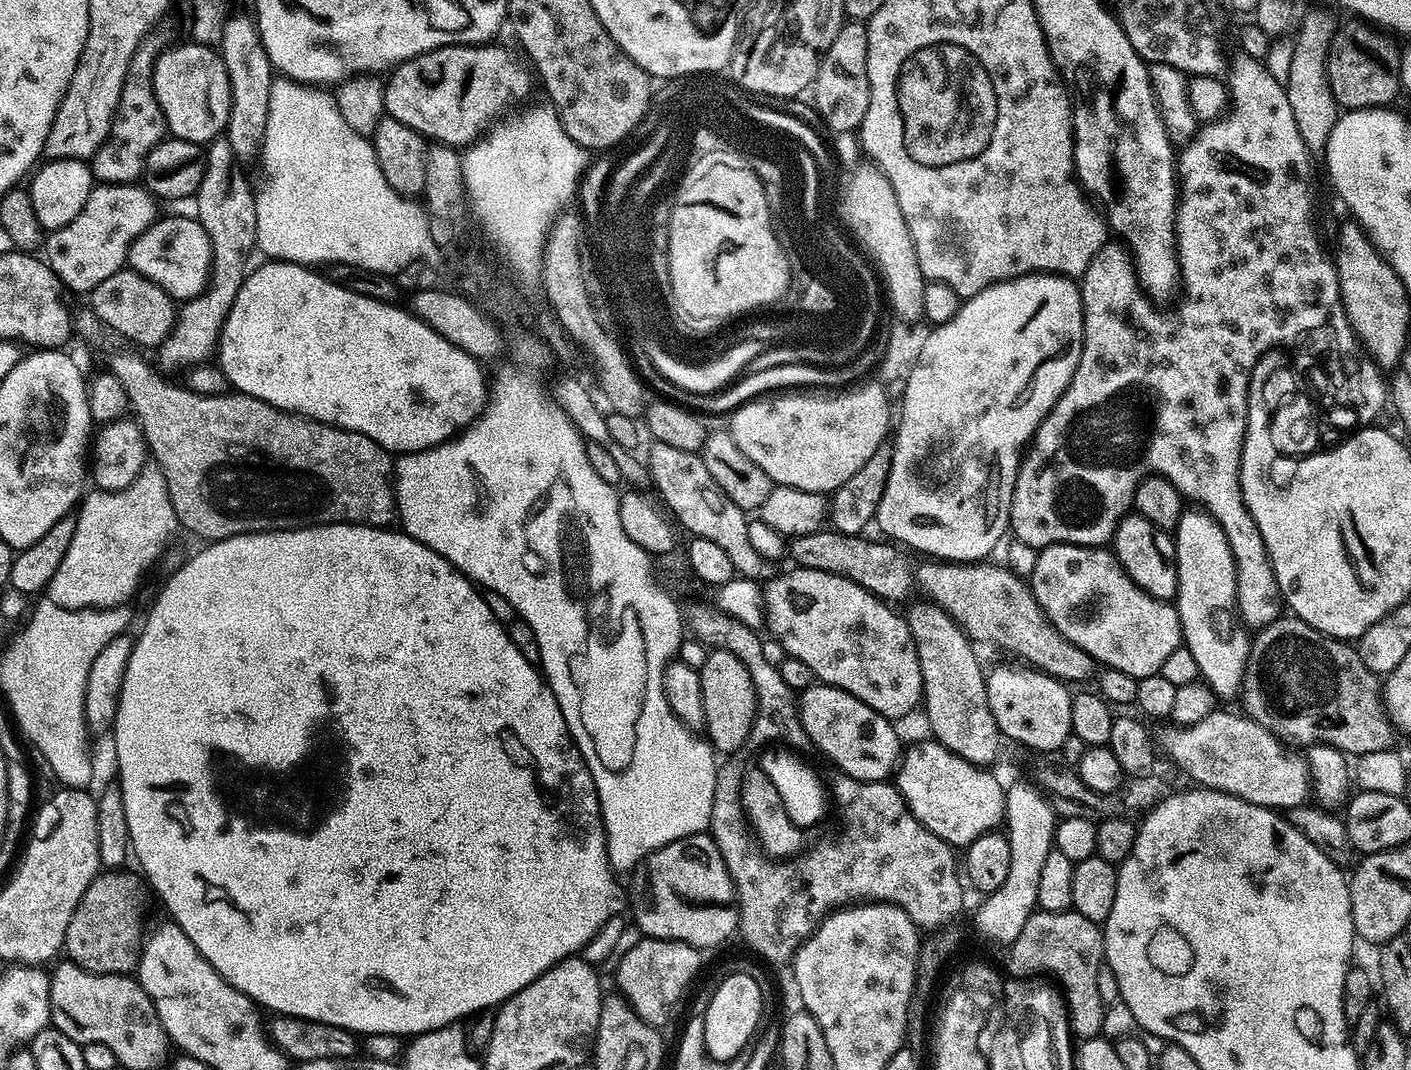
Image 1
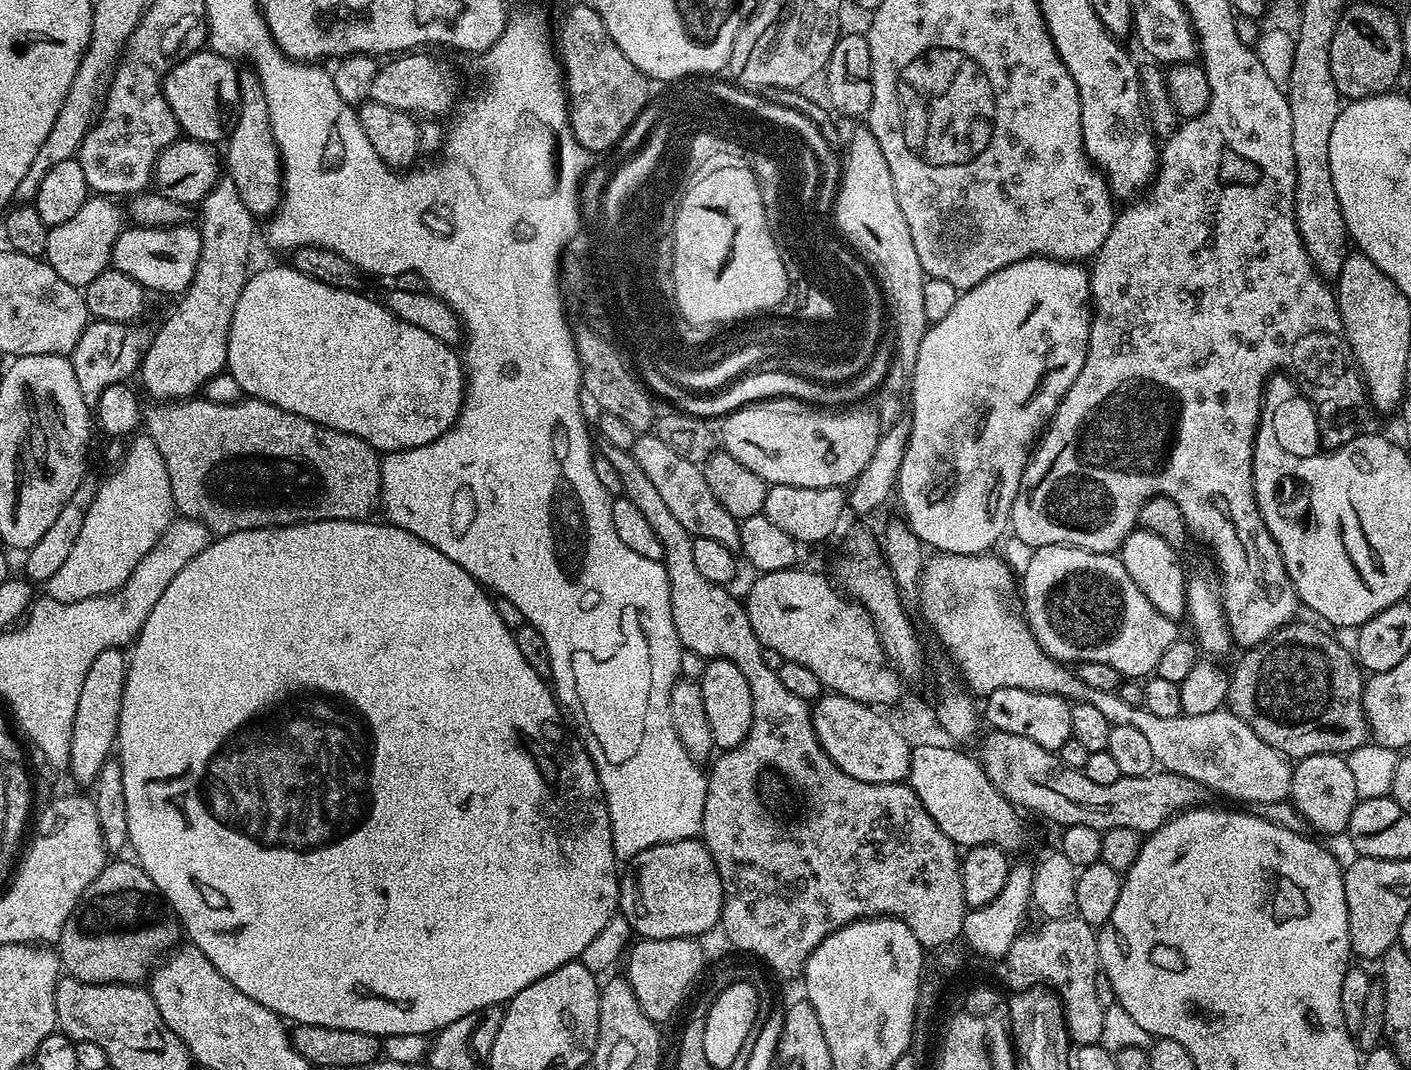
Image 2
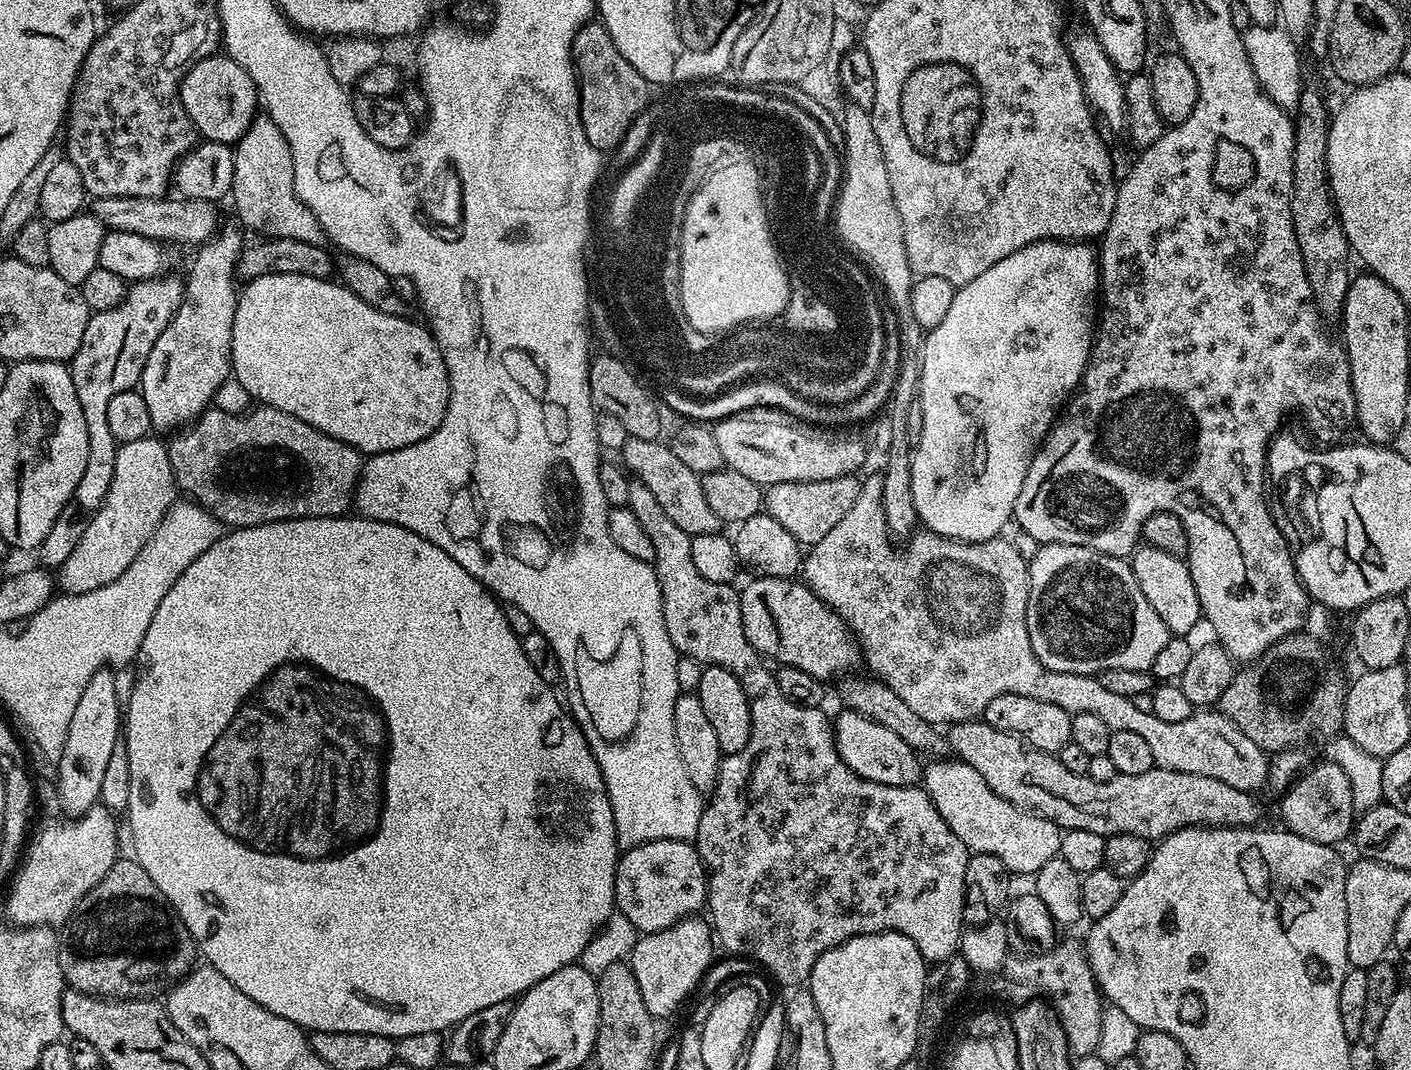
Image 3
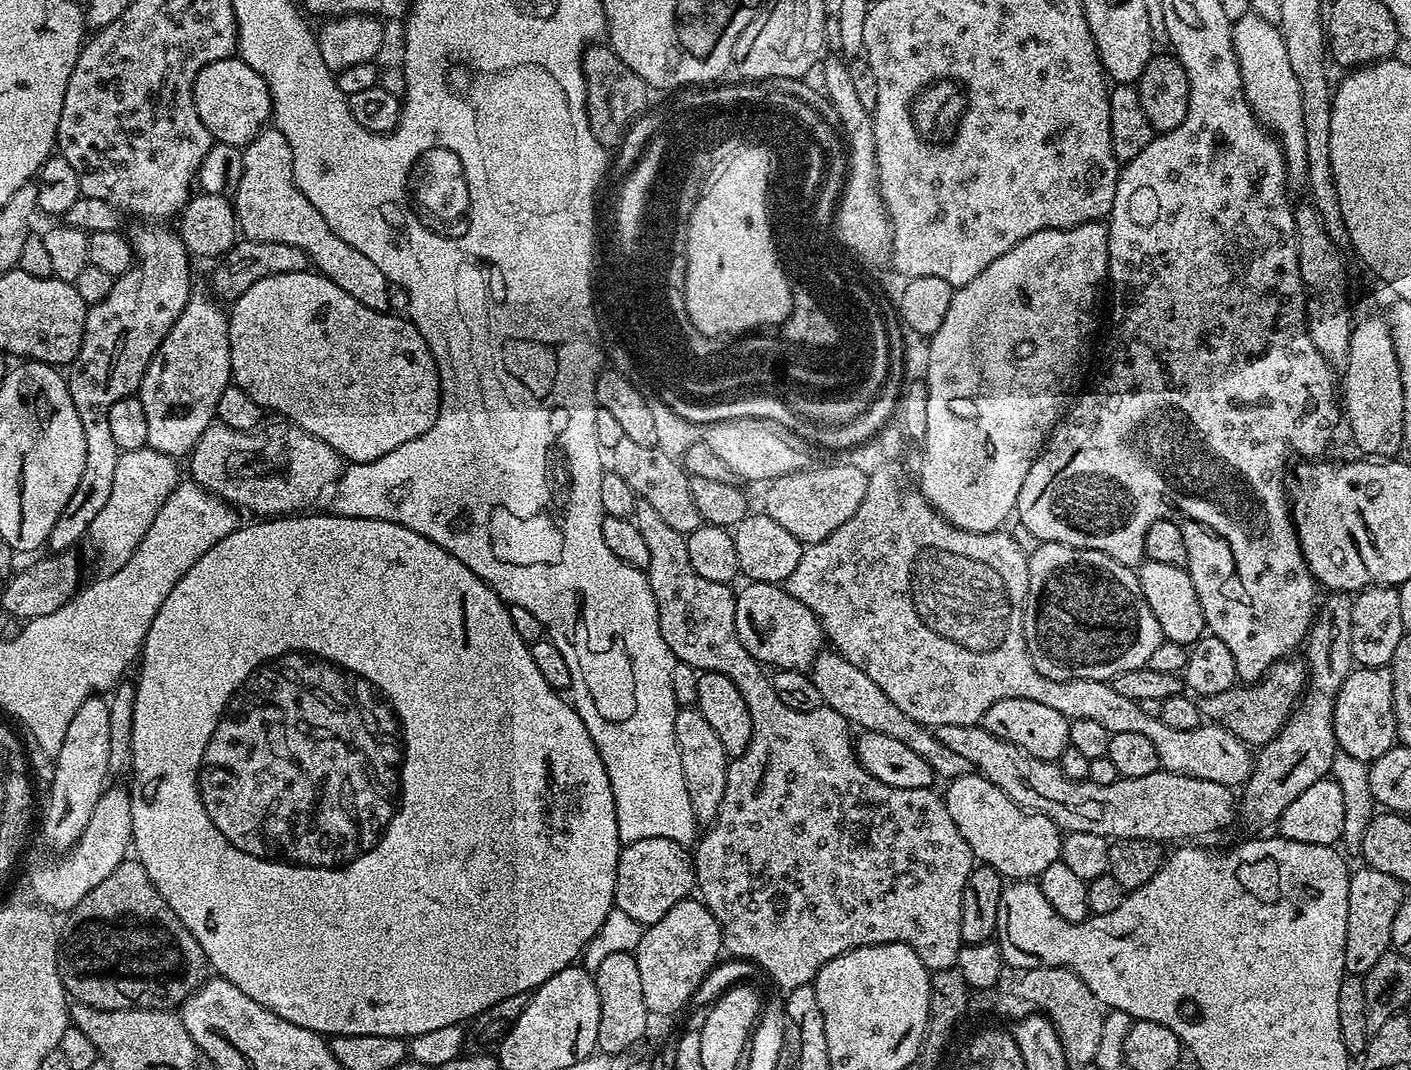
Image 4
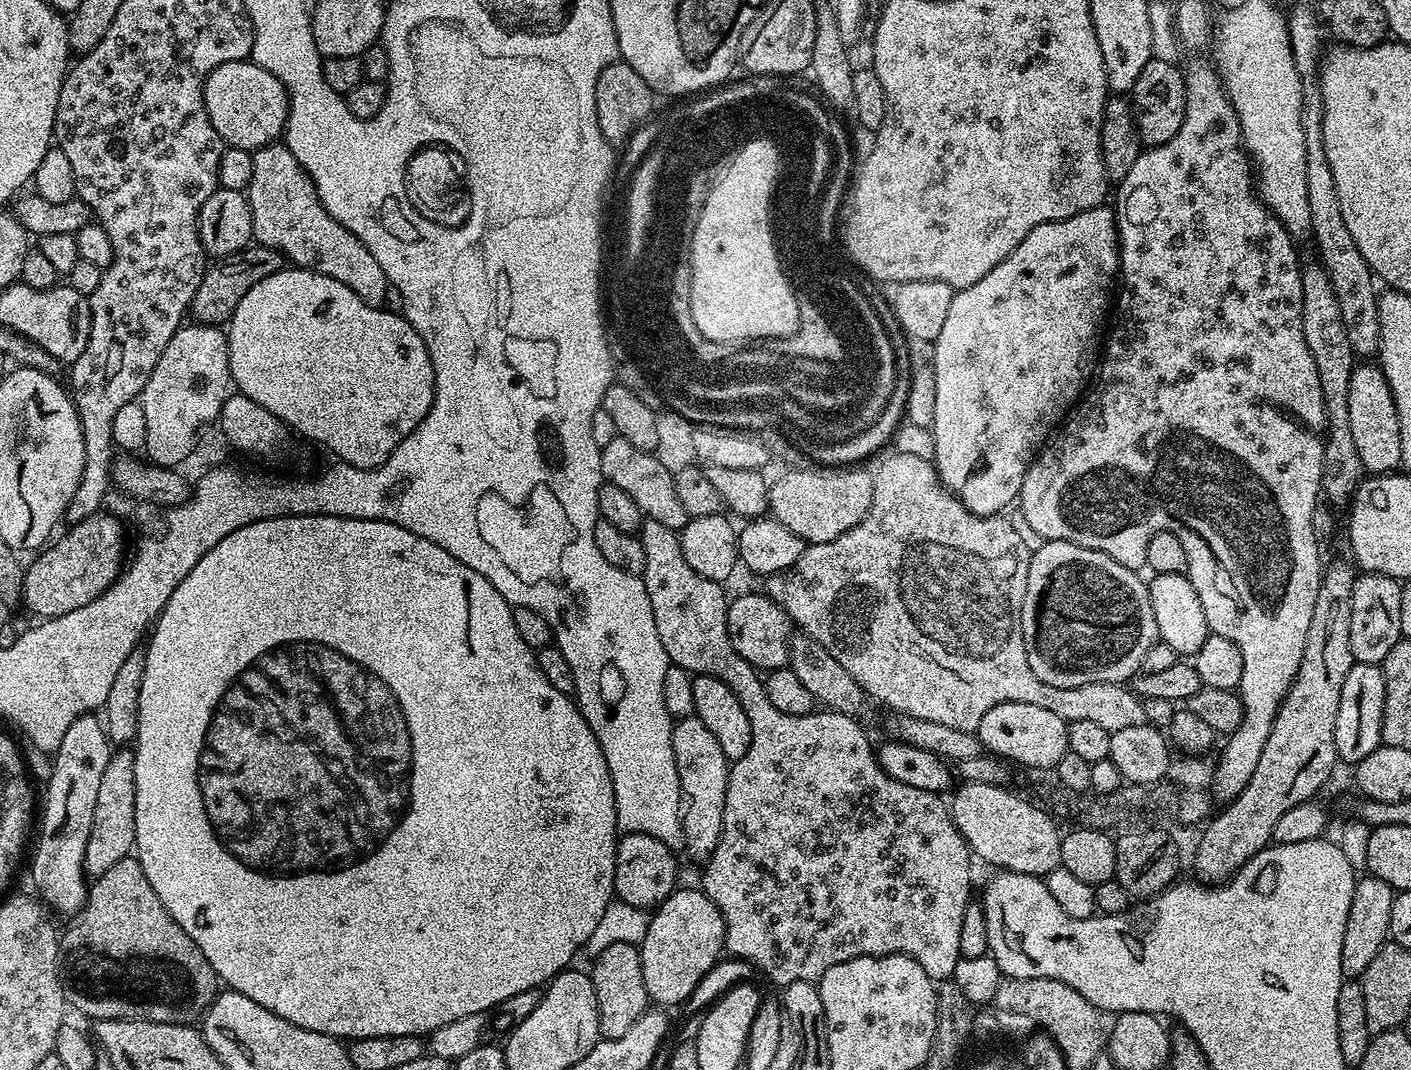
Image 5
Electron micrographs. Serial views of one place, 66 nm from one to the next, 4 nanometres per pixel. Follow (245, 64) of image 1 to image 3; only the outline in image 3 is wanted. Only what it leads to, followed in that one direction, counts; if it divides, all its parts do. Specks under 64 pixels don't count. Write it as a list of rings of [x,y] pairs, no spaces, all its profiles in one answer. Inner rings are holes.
[[[257,114],[250,122],[246,134],[234,145],[234,182],[230,193],[230,201],[236,207],[235,219],[249,232],[257,232],[257,237],[271,238],[298,238],[298,242],[310,242],[323,245],[326,237],[318,218],[296,196],[294,186],[294,158],[290,154],[290,146],[278,130],[276,123],[267,114]]]

